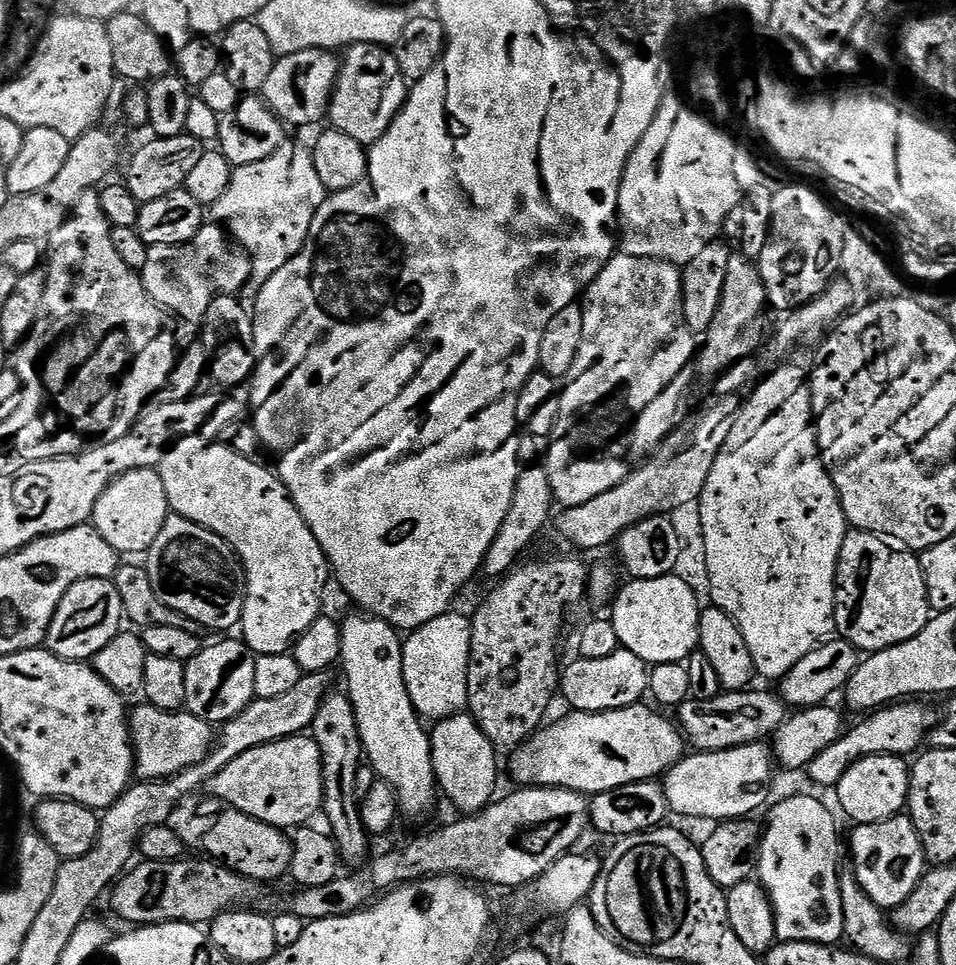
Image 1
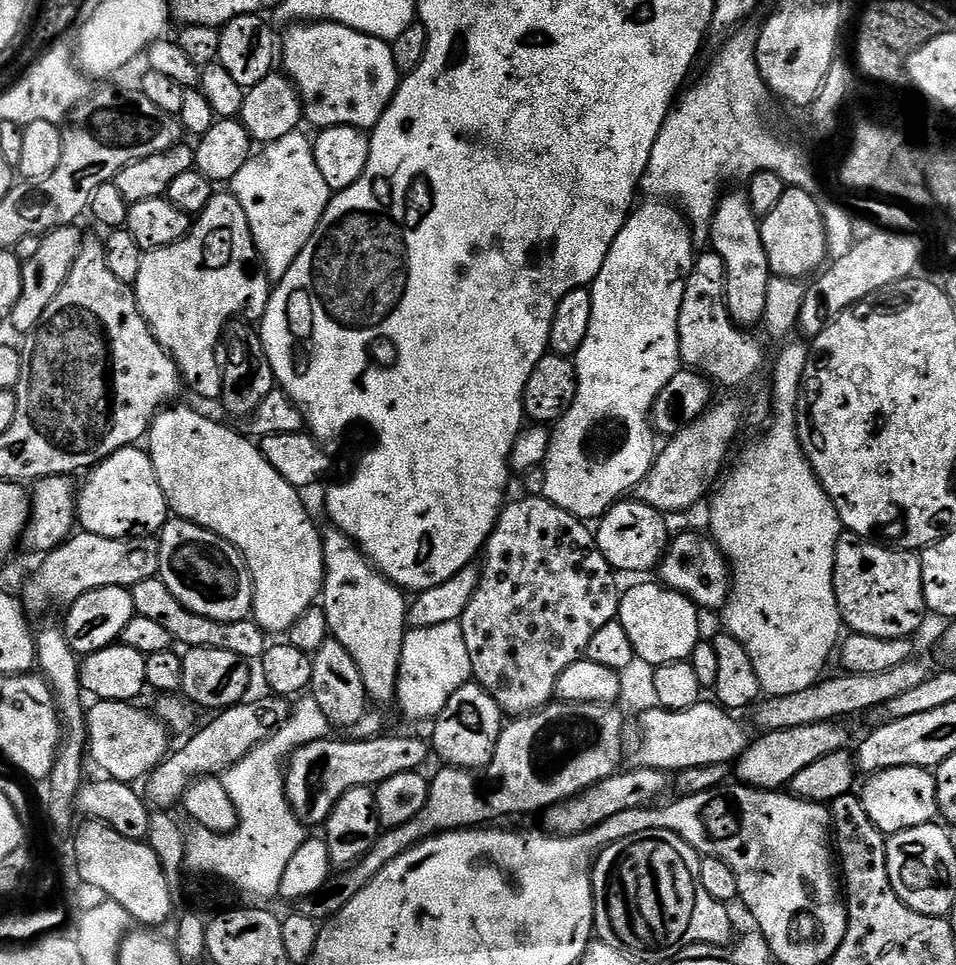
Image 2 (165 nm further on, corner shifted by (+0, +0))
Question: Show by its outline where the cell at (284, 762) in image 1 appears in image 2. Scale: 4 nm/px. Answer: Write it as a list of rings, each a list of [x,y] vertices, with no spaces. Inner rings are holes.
[[[371,736],[368,740],[335,740],[329,738],[304,744],[295,748],[286,761],[284,773],[284,793],[292,812],[301,824],[323,825],[332,808],[346,794],[355,788],[375,789],[377,784],[394,778],[394,774],[419,771],[427,758],[430,758],[429,743],[412,736]]]

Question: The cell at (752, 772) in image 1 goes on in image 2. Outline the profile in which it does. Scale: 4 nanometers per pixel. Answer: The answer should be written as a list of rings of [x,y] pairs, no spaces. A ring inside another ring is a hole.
[[[840,722],[827,724],[811,724],[798,726],[790,730],[765,732],[757,735],[749,743],[748,749],[743,752],[734,764],[734,776],[737,776],[741,785],[761,790],[780,790],[791,785],[794,774],[806,770],[810,762],[818,762],[826,754],[834,754],[845,747],[848,732]]]

